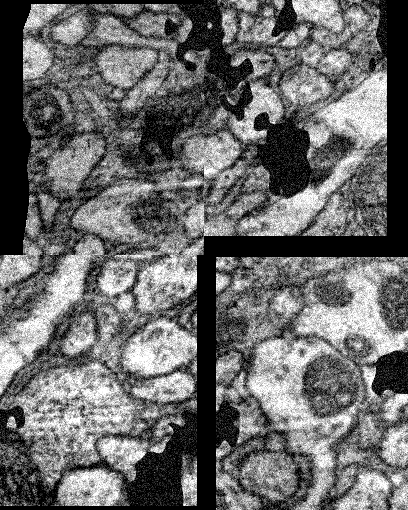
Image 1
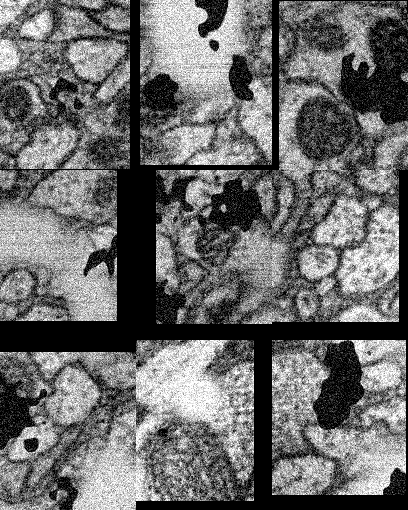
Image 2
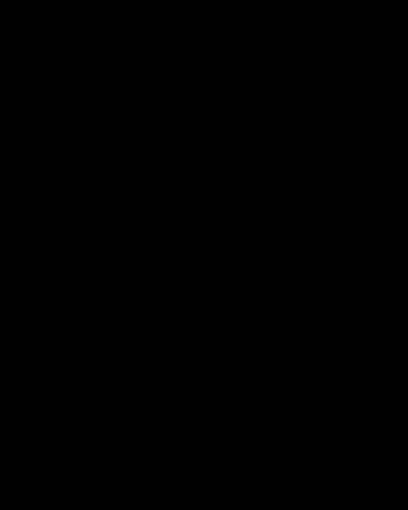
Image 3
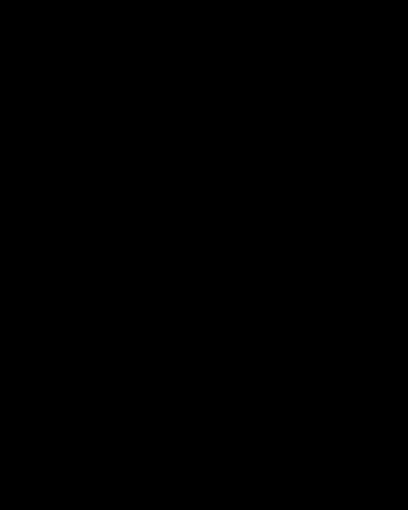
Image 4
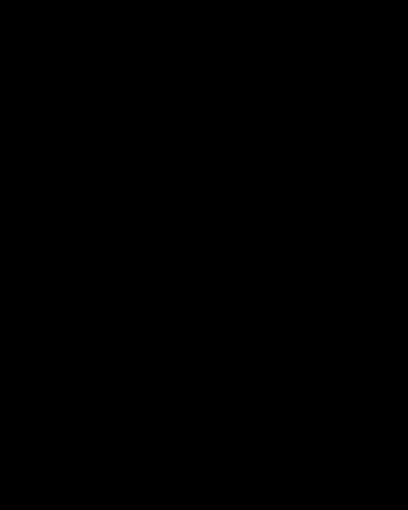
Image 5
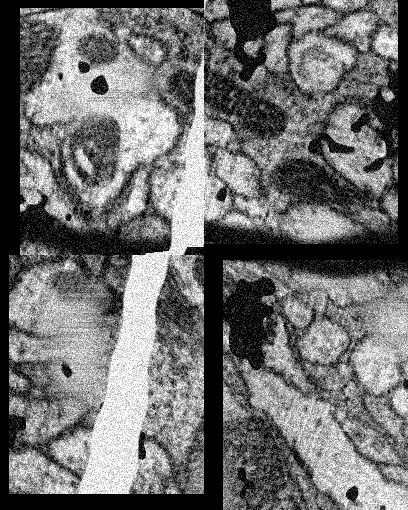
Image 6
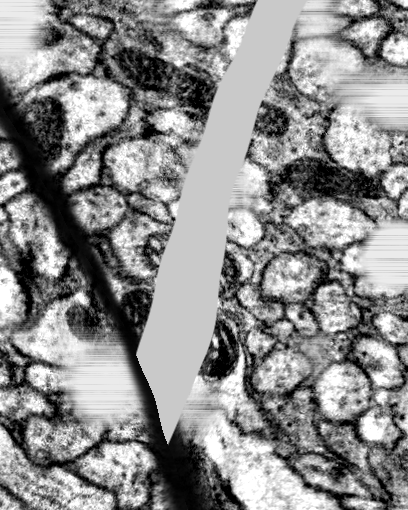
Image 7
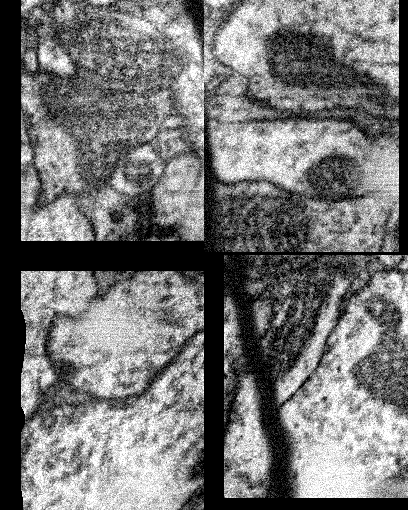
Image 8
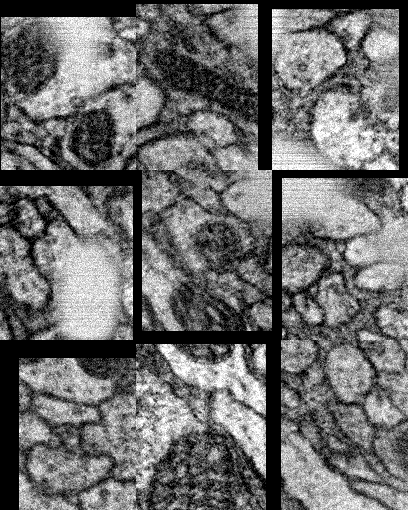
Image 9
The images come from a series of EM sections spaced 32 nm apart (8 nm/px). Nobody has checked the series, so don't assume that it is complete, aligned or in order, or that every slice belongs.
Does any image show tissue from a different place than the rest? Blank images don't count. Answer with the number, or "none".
8

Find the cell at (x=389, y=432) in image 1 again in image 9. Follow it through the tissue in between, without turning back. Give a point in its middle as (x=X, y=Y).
(x=27, y=222)

